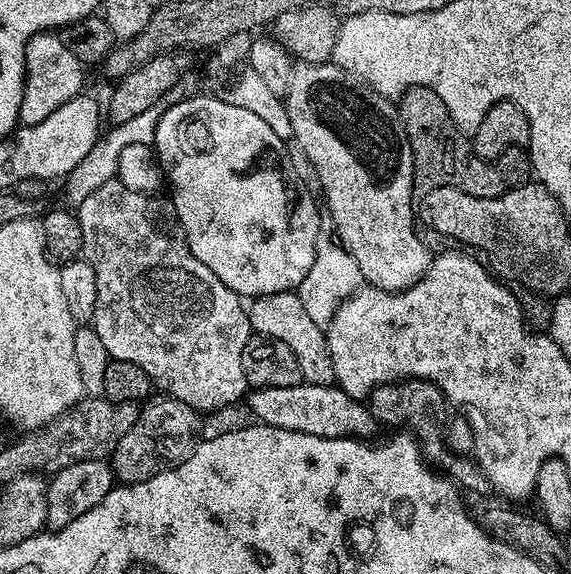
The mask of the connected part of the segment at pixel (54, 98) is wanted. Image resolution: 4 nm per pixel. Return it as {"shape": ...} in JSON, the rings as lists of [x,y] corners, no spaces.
{"shape":[[[43,32],[32,36],[26,46],[26,83],[24,96],[20,100],[19,123],[24,126],[40,124],[40,120],[45,120],[52,112],[56,112],[60,104],[72,100],[76,94],[83,93],[82,70],[83,62],[72,56],[72,52],[68,52],[57,33]]]}

